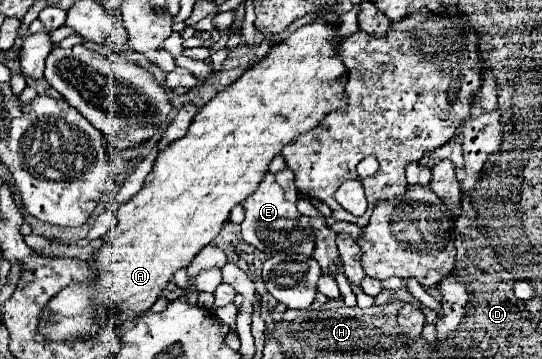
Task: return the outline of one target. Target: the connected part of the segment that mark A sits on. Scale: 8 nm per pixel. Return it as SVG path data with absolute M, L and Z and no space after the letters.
M315 20L297 28L289 38L273 46L241 78L229 84L197 112L189 132L157 156L139 194L133 196L131 202L119 206L117 224L109 230L105 236L105 246L91 262L99 272L99 280L89 284L71 284L47 304L49 318L41 324L41 332L47 340L65 342L79 336L97 334L97 304L117 308L123 318L145 314L155 304L173 274L187 268L193 258L221 232L231 210L255 192L263 176L269 172L271 160L281 154L283 146L293 142L299 134L313 130L329 112L339 108L341 96L345 94L347 68L339 60L339 44L333 44L337 38L337 26L325 20Z

